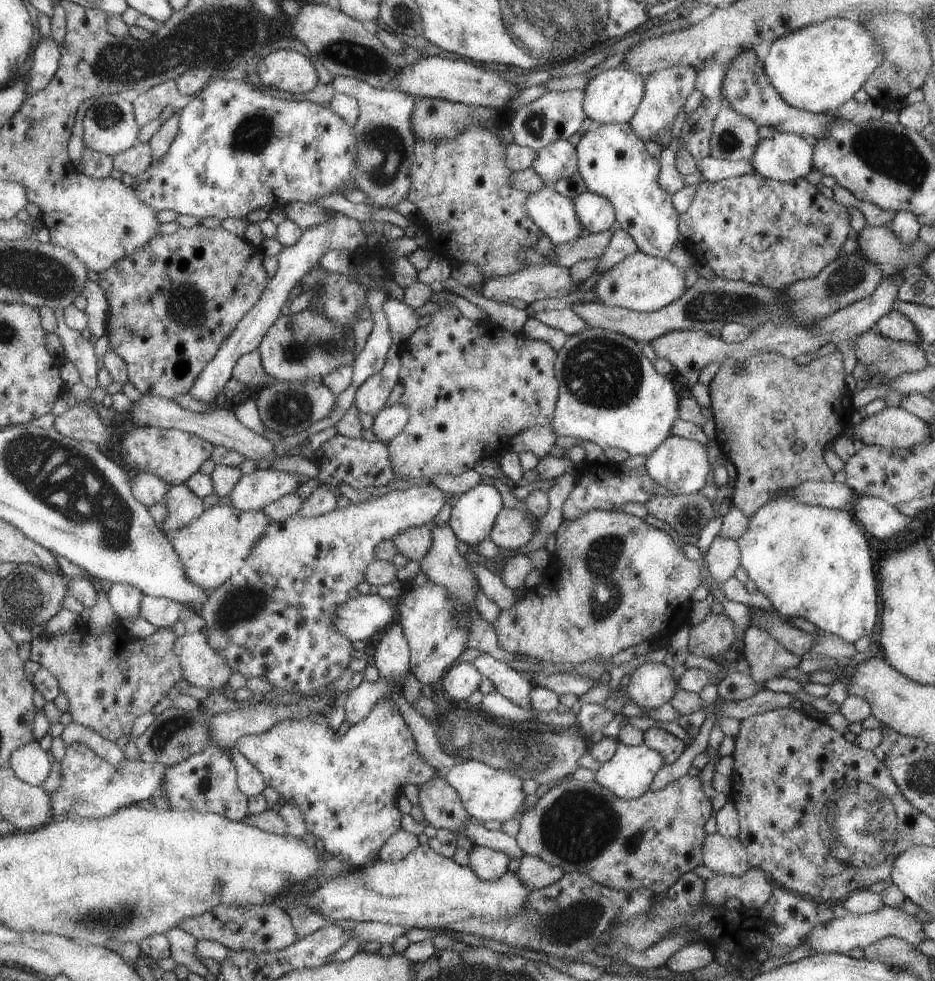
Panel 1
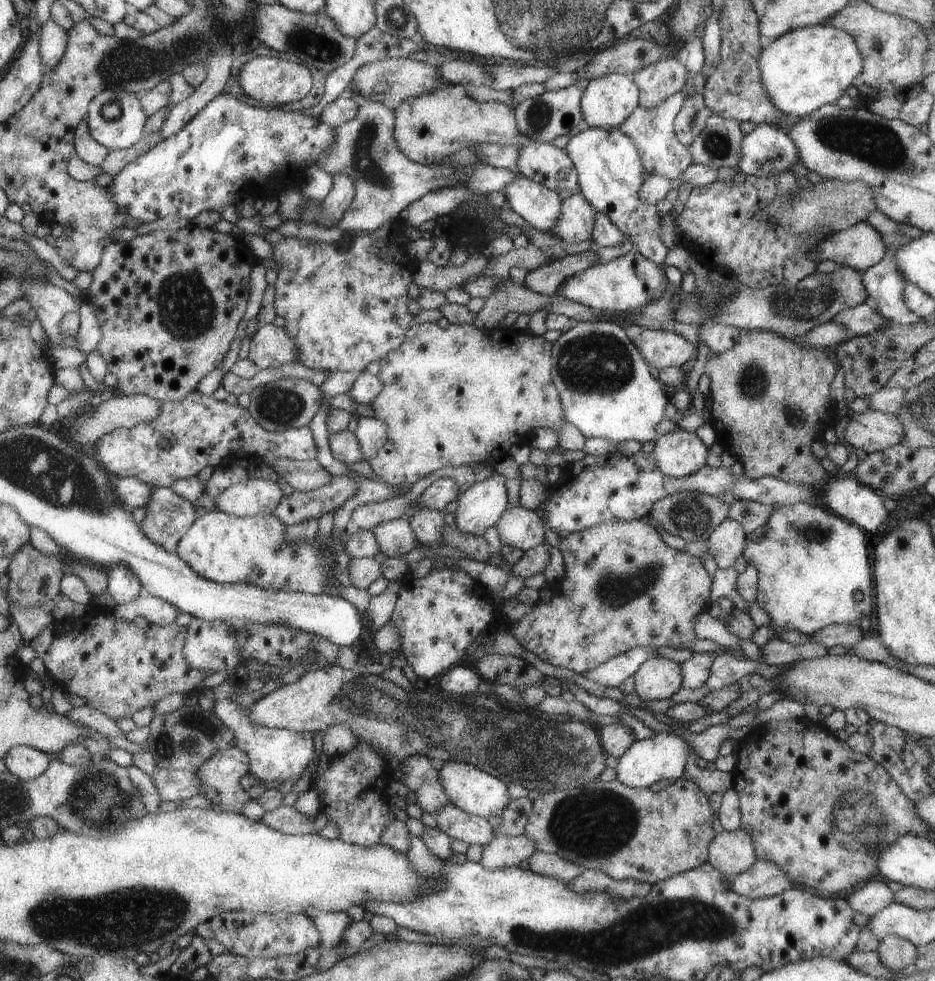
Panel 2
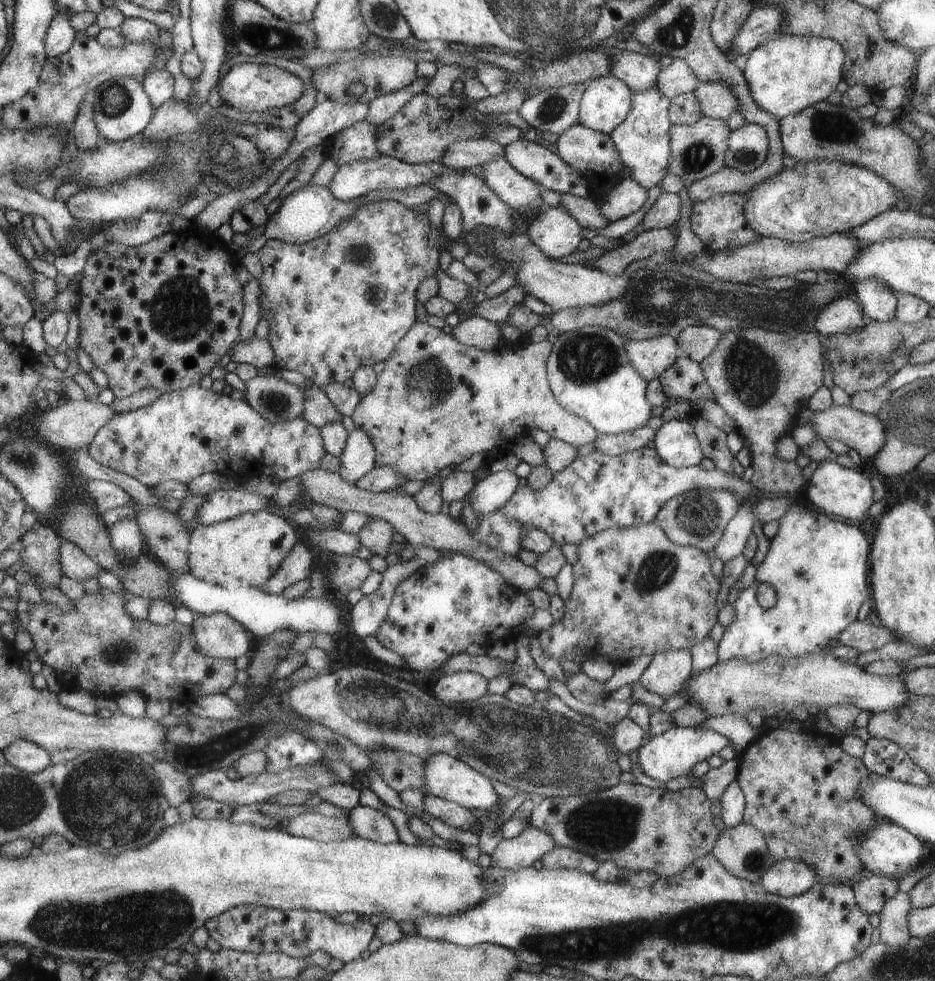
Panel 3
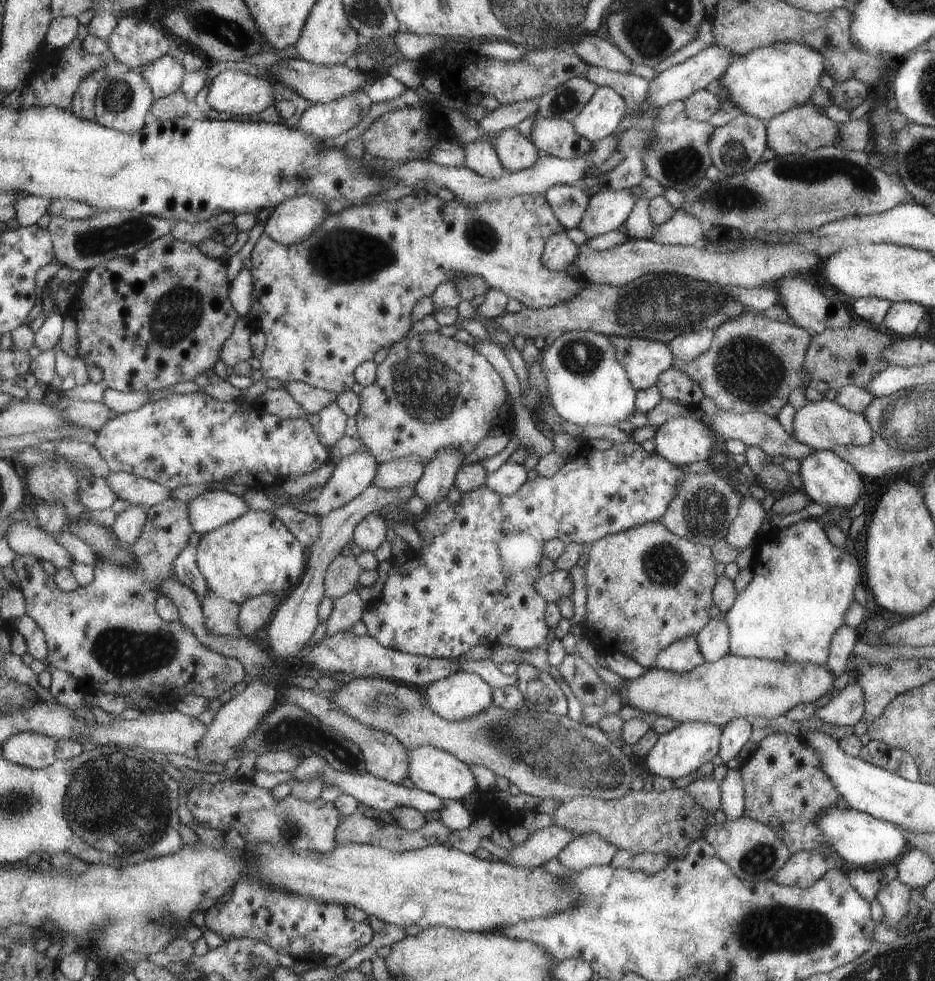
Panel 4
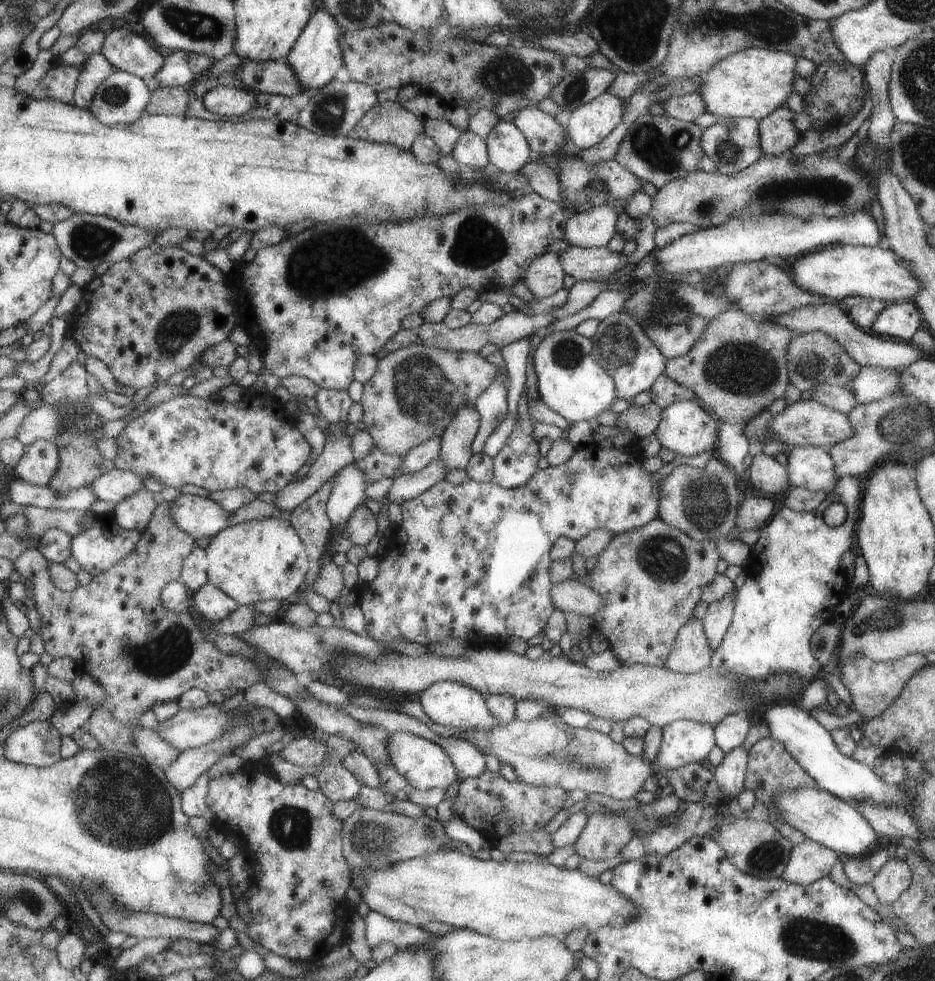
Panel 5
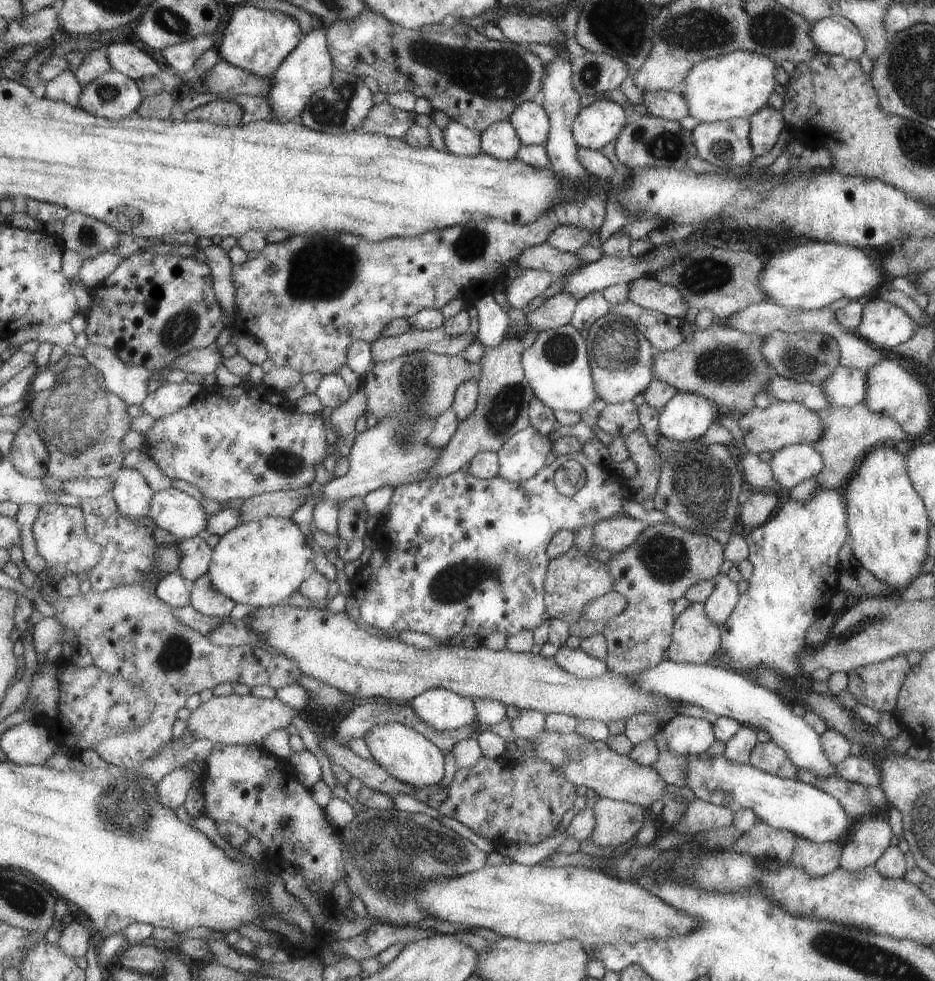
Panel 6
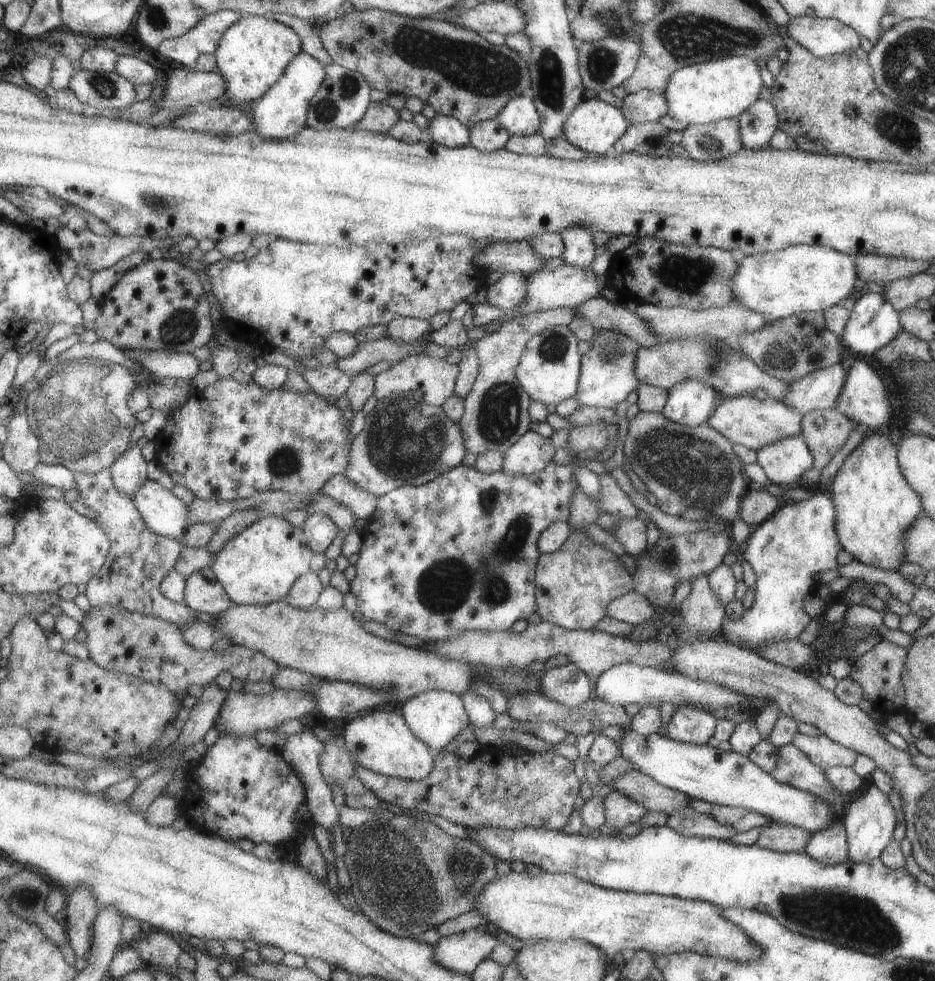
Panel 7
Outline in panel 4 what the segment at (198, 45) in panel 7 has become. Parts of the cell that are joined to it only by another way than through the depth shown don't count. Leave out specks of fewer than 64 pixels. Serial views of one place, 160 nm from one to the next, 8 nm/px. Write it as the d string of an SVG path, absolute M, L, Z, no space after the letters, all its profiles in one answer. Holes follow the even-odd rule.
M169 52L158 61L145 65L141 72L151 83L156 98L160 99L182 88L187 70L180 55Z

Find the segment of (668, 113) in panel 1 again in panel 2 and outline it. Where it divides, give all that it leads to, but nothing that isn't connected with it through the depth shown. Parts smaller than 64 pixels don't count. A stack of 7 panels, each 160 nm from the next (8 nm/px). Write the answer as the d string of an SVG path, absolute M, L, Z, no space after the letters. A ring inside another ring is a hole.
M661 57L631 74L638 86L638 106L652 107L681 90L687 72L673 57Z

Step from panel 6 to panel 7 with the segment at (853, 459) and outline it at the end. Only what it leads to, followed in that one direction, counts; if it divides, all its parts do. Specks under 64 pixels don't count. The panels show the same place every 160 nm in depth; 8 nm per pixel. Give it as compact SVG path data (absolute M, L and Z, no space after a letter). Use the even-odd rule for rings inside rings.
M815 409L814 411L806 412L802 416L800 435L804 438L813 460L810 468L801 474L799 484L803 488L810 490L811 486L817 486L817 478L819 478L821 468L823 468L823 466L831 460L831 456L843 446L845 439L849 436L849 432L851 432L856 425L859 424L835 409Z

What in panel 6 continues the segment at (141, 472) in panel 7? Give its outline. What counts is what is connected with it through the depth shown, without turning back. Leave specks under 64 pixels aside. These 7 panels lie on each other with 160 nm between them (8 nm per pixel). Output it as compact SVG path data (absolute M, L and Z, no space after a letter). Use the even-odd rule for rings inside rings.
M123 467L114 475L116 483L111 491L120 511L132 519L149 517L156 492L147 482L147 478L139 470L131 467Z

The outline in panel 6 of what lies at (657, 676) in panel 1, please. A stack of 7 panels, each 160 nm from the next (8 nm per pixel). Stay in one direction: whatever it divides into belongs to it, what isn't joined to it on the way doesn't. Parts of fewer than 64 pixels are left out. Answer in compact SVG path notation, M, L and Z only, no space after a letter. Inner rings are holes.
M689 603L674 618L668 658L676 663L703 664L721 646L718 626L707 618L704 603Z

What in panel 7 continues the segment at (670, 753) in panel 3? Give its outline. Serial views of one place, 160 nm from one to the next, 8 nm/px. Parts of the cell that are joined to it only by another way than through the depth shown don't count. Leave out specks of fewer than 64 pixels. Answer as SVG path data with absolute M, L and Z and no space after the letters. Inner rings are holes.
M679 705L667 723L666 735L680 743L702 745L713 734L715 720L701 706Z

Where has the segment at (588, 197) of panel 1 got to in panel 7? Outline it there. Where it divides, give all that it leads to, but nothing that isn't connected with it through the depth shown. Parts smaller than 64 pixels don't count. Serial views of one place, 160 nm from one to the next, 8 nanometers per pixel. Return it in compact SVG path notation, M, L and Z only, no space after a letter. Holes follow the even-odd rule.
M503 273L485 289L489 306L496 306L503 312L510 311L526 298L526 278L519 273Z

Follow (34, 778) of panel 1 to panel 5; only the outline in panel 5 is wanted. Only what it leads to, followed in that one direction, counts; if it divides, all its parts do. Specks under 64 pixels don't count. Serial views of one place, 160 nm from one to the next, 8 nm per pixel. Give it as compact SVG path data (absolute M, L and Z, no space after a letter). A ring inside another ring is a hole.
M51 720L22 725L8 736L2 754L14 763L48 767L62 759L63 735Z

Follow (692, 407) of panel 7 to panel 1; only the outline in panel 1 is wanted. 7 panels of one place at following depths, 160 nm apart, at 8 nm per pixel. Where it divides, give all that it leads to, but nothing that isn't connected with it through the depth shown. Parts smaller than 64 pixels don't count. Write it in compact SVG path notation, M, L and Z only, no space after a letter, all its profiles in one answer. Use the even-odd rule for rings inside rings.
M677 435L665 438L654 452L646 457L645 470L654 481L672 493L672 495L686 495L695 492L703 486L705 476L709 474L709 462L705 448L698 441L692 441Z

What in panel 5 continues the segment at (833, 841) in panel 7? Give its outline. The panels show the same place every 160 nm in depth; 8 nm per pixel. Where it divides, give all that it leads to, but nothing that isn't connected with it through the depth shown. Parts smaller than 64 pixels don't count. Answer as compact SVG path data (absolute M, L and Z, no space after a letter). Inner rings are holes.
M806 838L803 842L794 844L790 850L790 858L782 877L790 883L808 885L828 876L831 866L841 859L842 856L833 849Z

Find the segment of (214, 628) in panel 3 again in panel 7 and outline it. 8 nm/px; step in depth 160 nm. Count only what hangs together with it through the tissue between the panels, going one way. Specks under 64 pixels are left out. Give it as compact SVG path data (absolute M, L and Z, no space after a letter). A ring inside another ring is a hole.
M212 567L196 570L187 577L185 596L185 603L191 609L213 616L219 616L233 604Z

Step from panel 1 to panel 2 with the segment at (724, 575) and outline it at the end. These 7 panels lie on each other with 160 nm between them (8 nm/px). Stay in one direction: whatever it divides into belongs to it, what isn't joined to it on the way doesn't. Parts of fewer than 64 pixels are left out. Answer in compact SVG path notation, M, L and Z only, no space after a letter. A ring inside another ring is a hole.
M727 519L723 521L707 541L707 550L713 557L719 569L732 566L735 559L745 548L747 534L742 529L742 523Z

